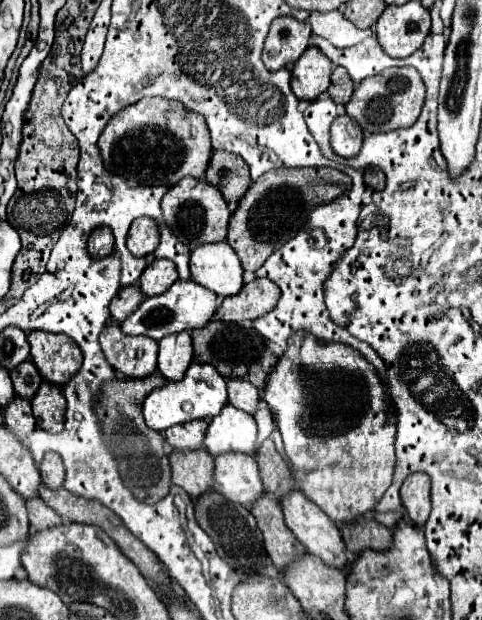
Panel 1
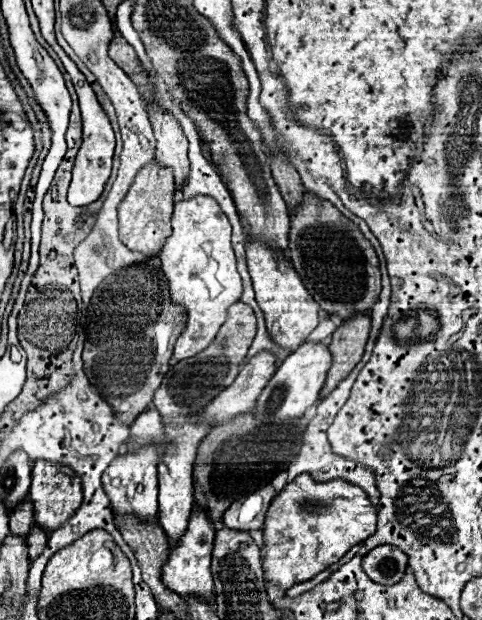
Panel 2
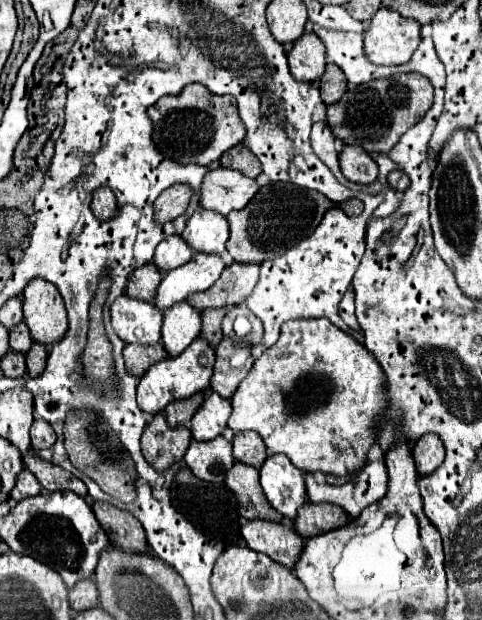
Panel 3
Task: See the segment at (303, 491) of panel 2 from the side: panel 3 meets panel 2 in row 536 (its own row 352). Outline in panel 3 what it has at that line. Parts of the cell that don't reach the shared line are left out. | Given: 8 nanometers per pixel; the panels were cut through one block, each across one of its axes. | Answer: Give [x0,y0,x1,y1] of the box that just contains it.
[228,318,386,474]

